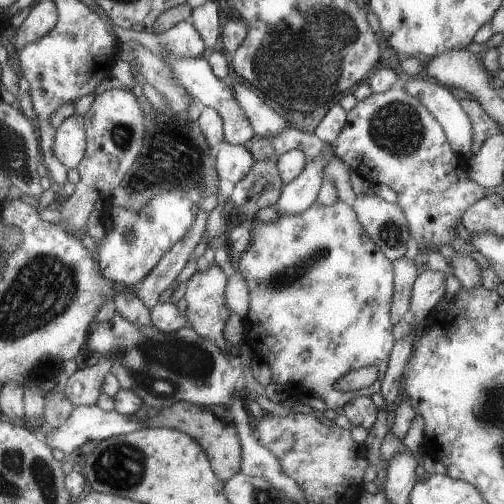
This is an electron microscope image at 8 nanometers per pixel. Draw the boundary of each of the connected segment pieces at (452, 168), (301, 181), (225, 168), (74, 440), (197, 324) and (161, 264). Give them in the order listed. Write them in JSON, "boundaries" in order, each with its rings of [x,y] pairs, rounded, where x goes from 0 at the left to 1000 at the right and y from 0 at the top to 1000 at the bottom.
{"boundaries":[[[[782,171],[756,185],[734,185],[724,196],[712,198],[706,208],[688,222],[688,246],[681,254],[679,266],[675,266],[671,280],[661,286],[667,306],[673,313],[694,333],[696,339],[708,341],[718,353],[730,357],[738,367],[762,363],[770,367],[770,373],[778,373],[788,385],[786,405],[794,407],[800,415],[804,429],[808,431],[808,442],[815,458],[815,468],[825,476],[831,488],[831,510],[841,512],[847,498],[863,488],[885,488],[905,476],[905,470],[913,468],[901,454],[901,444],[917,440],[921,425],[925,425],[929,413],[933,413],[946,397],[958,395],[960,391],[980,385],[978,373],[960,373],[958,367],[946,361],[929,361],[921,357],[925,349],[925,329],[909,329],[913,325],[913,313],[909,306],[897,302],[893,280],[887,276],[885,256],[873,250],[871,238],[855,224],[847,212],[831,198],[831,192],[817,190],[815,185],[806,183],[800,175]]],[[[639,315],[611,317],[609,331],[579,361],[562,367],[558,387],[544,409],[556,423],[589,427],[603,421],[623,399],[645,357],[641,333],[647,319]]],[[[442,278],[435,284],[433,310],[425,319],[435,353],[468,365],[492,345],[506,315],[494,288],[462,288]]],[[[190,800],[185,804],[147,804],[135,833],[89,865],[93,879],[105,891],[123,893],[131,905],[143,907],[155,899],[155,889],[181,873],[206,873],[220,865],[252,863],[290,847],[286,823],[280,819],[248,823],[228,810],[220,815],[202,813]]],[[[425,524],[405,536],[393,538],[381,546],[367,562],[369,569],[363,589],[371,599],[371,613],[367,631],[377,645],[399,669],[425,677],[444,700],[452,700],[450,675],[440,665],[440,653],[452,627],[456,627],[458,613],[450,609],[444,591],[450,571],[452,552],[438,530]]],[[[393,415],[373,460],[349,476],[341,492],[325,502],[325,508],[313,516],[313,524],[290,546],[290,552],[280,556],[272,585],[296,613],[315,601],[317,583],[345,562],[377,502],[401,476],[407,476],[405,460],[409,460],[413,427],[403,415]]]]}

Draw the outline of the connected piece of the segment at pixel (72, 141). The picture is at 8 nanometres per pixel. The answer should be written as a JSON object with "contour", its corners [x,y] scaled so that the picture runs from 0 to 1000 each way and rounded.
{"contour":[[[161,228],[137,230],[113,254],[105,300],[111,313],[133,333],[155,333],[173,298],[171,246]]]}

